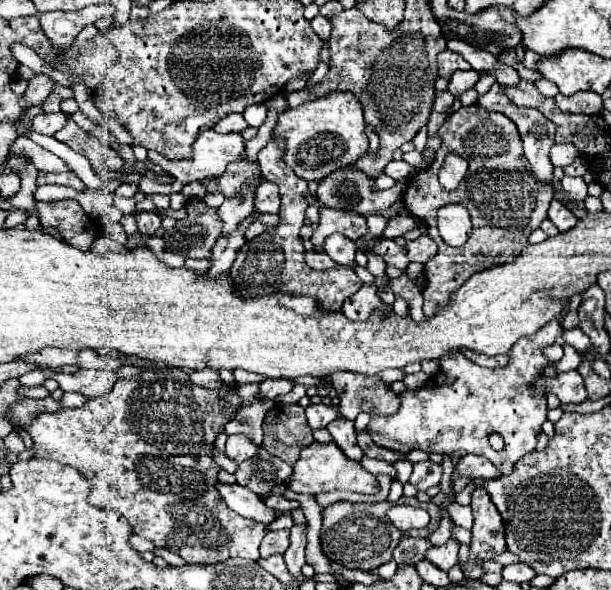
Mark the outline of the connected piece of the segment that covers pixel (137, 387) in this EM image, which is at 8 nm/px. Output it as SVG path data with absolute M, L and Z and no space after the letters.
M144 368L140 376L132 376L132 378L122 378L114 384L114 388L108 394L102 394L94 400L88 400L84 406L80 408L64 408L58 410L54 414L40 414L38 418L34 418L34 422L30 426L26 426L26 432L30 434L30 438L34 440L34 458L44 458L44 460L56 460L60 464L68 464L72 468L76 468L90 484L90 494L88 494L88 504L96 506L96 508L106 508L106 510L118 510L130 524L130 528L144 536L146 540L150 540L154 546L162 546L168 548L170 552L182 556L188 564L198 564L198 566L206 566L206 564L216 564L220 560L232 558L232 556L240 556L244 560L258 560L258 548L260 542L266 534L266 528L260 526L258 522L252 522L248 518L240 518L236 512L232 512L226 502L220 498L220 492L216 488L218 482L218 472L220 466L214 462L212 450L214 450L214 440L220 432L224 432L224 426L228 424L228 420L234 418L234 414L238 412L242 398L236 392L236 384L224 384L224 388L220 392L216 390L208 390L202 386L196 386L190 382L188 372L180 370L180 368Z

